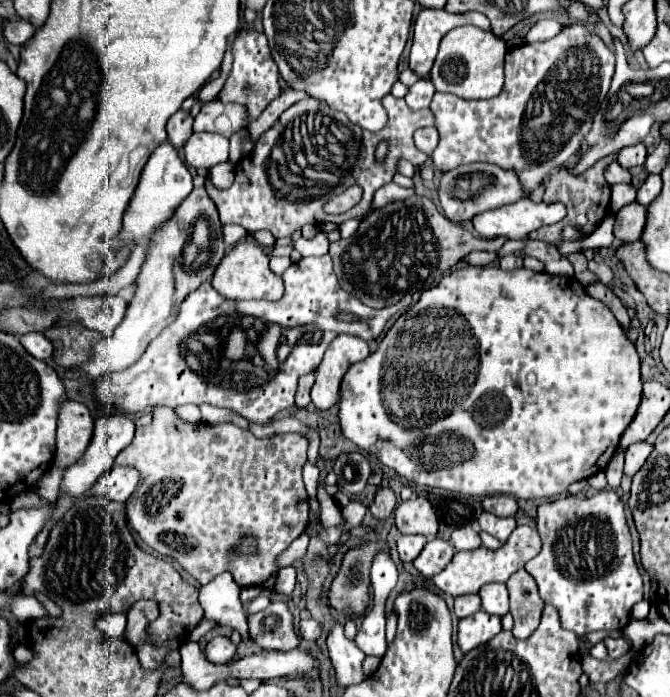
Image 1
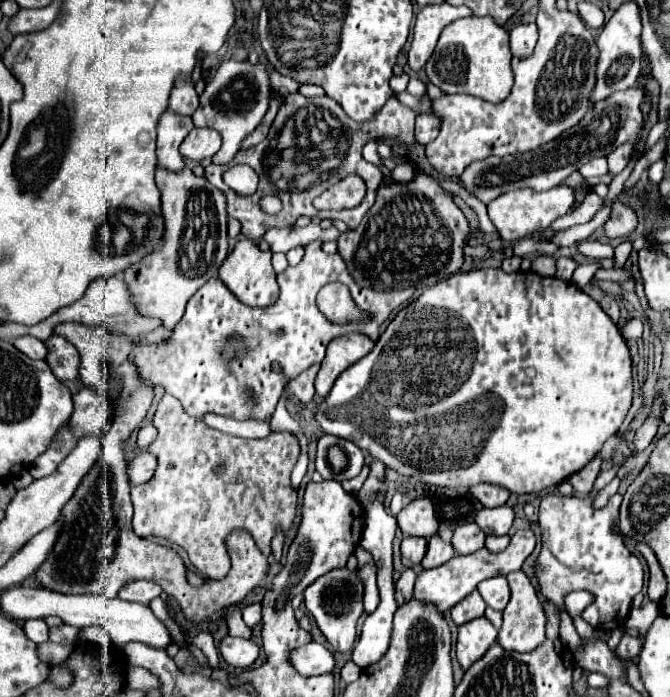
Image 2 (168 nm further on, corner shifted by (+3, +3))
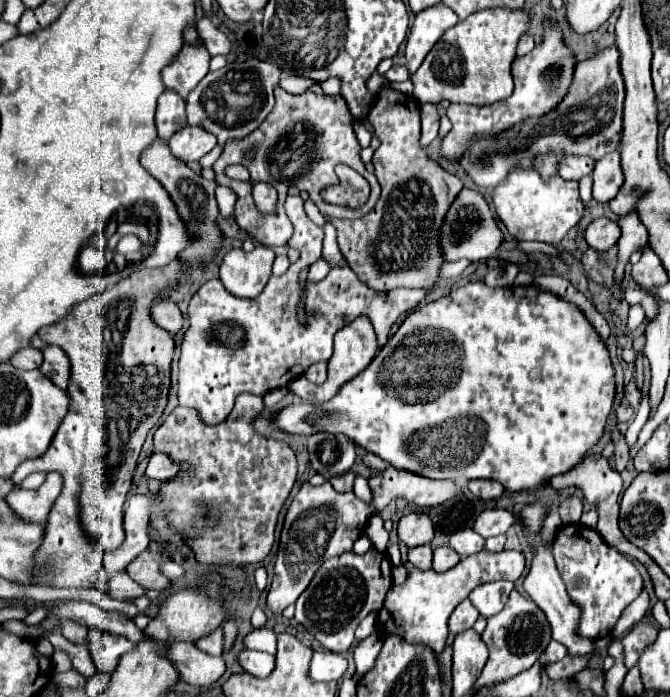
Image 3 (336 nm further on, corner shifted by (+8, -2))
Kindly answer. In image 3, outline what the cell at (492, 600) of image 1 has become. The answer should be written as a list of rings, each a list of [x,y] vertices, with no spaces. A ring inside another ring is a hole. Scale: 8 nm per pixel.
[[[498,580],[498,582],[488,582],[488,584],[482,584],[480,588],[474,588],[472,590],[472,596],[470,596],[470,602],[476,606],[476,610],[488,618],[488,616],[494,616],[498,614],[506,600],[508,600],[508,594],[512,592],[514,584],[508,582],[508,580]]]

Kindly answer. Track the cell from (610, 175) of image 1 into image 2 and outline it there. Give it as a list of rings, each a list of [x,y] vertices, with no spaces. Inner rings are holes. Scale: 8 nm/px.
[[[605,157],[591,159],[589,163],[585,163],[585,165],[579,169],[579,173],[581,173],[583,177],[587,177],[587,179],[591,179],[591,177],[603,177],[603,175],[609,173],[607,159],[605,159]]]

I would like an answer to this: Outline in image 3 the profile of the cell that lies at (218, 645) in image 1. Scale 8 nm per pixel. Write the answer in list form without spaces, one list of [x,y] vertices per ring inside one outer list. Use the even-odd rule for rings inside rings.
[[[244,650],[240,656],[238,656],[238,662],[240,666],[254,674],[256,678],[266,678],[272,674],[274,666],[276,666],[276,658],[266,654],[266,652],[256,652],[256,650]]]

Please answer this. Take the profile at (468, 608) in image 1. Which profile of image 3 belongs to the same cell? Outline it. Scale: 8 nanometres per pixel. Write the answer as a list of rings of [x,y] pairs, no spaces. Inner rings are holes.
[[[464,600],[460,602],[460,606],[452,612],[450,620],[448,620],[448,626],[450,626],[450,632],[452,634],[460,634],[464,630],[470,630],[478,618],[478,610],[472,606],[470,600]]]

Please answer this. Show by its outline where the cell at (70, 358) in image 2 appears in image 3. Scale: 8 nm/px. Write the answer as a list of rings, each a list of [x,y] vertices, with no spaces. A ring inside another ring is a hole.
[[[46,346],[42,350],[42,354],[44,354],[44,364],[40,366],[40,372],[44,372],[44,376],[48,376],[58,388],[66,390],[68,380],[70,380],[70,360],[68,360],[68,356],[58,346]]]

